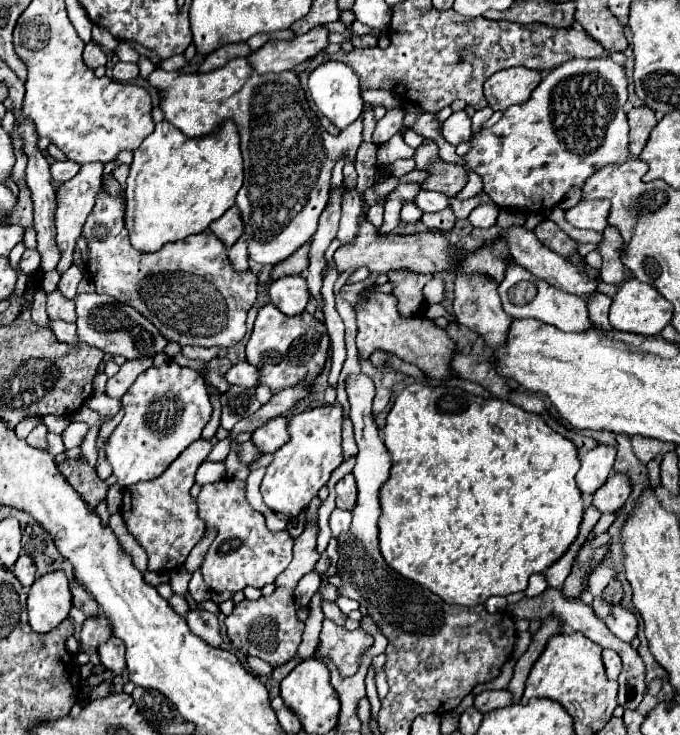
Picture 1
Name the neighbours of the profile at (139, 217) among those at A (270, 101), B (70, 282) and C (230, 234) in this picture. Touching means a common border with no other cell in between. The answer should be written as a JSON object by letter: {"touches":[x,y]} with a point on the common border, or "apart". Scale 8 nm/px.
{"A":{"touches":[200,135]},"B":"apart","C":{"touches":[220,215]}}

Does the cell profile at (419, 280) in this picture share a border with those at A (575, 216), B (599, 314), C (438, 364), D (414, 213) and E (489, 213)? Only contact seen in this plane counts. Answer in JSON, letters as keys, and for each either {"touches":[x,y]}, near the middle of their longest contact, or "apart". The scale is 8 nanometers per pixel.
{"A":"apart","B":"apart","C":{"touches":[399,312]},"D":"apart","E":"apart"}

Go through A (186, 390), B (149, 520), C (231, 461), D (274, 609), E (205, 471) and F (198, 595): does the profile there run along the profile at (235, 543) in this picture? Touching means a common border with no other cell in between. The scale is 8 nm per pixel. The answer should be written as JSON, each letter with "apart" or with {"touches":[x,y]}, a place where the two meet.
{"A":"apart","B":{"touches":[199,514]},"C":{"touches":[235,479]},"D":{"touches":[288,563]},"E":{"touches":[214,481]},"F":{"touches":[205,581]}}

